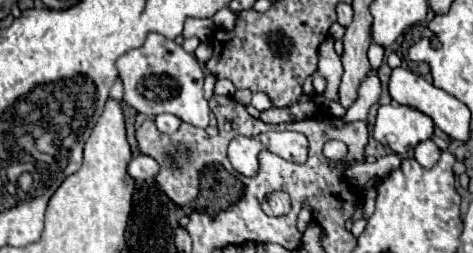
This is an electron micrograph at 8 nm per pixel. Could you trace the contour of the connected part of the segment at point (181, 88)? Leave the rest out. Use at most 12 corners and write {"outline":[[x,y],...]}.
{"outline":[[152,32],[116,60],[124,102],[206,128],[196,56]]}

